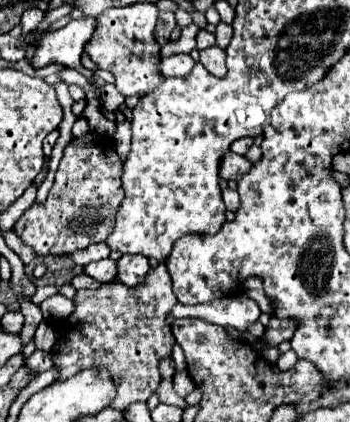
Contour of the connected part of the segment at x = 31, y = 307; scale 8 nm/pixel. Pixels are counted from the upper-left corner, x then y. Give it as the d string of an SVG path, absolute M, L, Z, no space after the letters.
M20 296L18 302L20 302L20 312L26 316L26 322L24 322L24 328L22 328L20 334L22 334L24 344L28 344L28 342L32 340L38 324L40 324L44 318L42 318L42 310L40 310L36 304L32 304L28 298Z

